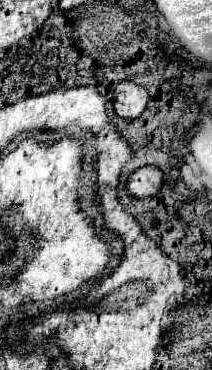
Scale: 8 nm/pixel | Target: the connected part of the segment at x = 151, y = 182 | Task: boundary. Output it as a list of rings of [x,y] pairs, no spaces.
[[[157,166],[139,168],[129,178],[129,194],[137,196],[137,198],[155,196],[155,194],[159,194],[161,186],[163,186],[163,172]]]

